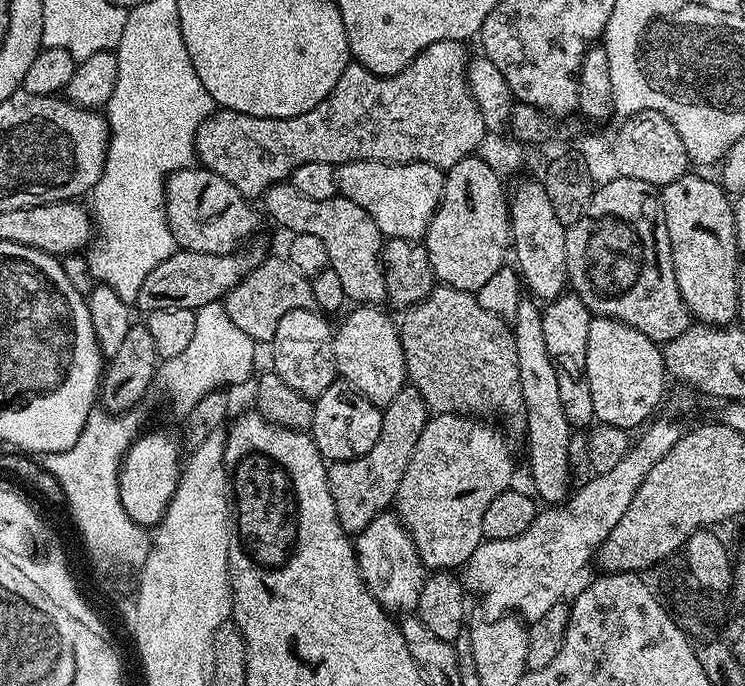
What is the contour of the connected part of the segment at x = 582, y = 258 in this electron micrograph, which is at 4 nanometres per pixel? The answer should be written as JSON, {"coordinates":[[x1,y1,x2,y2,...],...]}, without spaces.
{"coordinates":[[613,175,612,180,608,180,604,185,597,187,590,198,590,206,586,206,586,214,578,218,578,222,567,225,566,228,566,270,568,271,568,282,571,291,579,297,593,317,605,316,611,320,622,322,626,326,634,326,646,334,655,344,661,346,669,340,678,338,678,334,685,332,690,323,690,313,686,302,682,302,682,294,678,290,678,282,674,278,674,262,672,261,672,247,670,238,666,230,666,218,664,217,664,207,658,195,657,185,650,182,638,182,638,178,626,178,625,176]]}

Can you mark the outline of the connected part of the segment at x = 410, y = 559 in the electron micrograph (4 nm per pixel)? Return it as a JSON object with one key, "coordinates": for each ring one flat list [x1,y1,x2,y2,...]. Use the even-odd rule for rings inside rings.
{"coordinates":[[386,511,374,518,374,522,366,526,366,530,355,533,354,547,358,570,369,594,389,613,415,613,418,594,422,594,422,586,426,579,426,569,399,516]]}

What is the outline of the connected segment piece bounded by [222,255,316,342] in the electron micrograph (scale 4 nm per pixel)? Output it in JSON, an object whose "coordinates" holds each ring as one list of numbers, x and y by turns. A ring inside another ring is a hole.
{"coordinates":[[283,255,265,258,253,272,242,278,242,282,238,282,238,286,229,290,222,303,226,314,230,314,230,322,257,342,270,342,278,322,292,310,316,308,311,279,302,275]]}

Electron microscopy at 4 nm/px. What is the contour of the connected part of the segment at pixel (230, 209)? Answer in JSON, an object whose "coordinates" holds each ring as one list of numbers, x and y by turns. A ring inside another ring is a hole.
{"coordinates":[[203,166,183,168,170,174,164,182,164,213,168,215,168,225,174,234,177,249,202,254,226,254,237,251,245,243,244,238,252,235,258,226,258,216,247,197,243,196,226,178,214,174]]}

